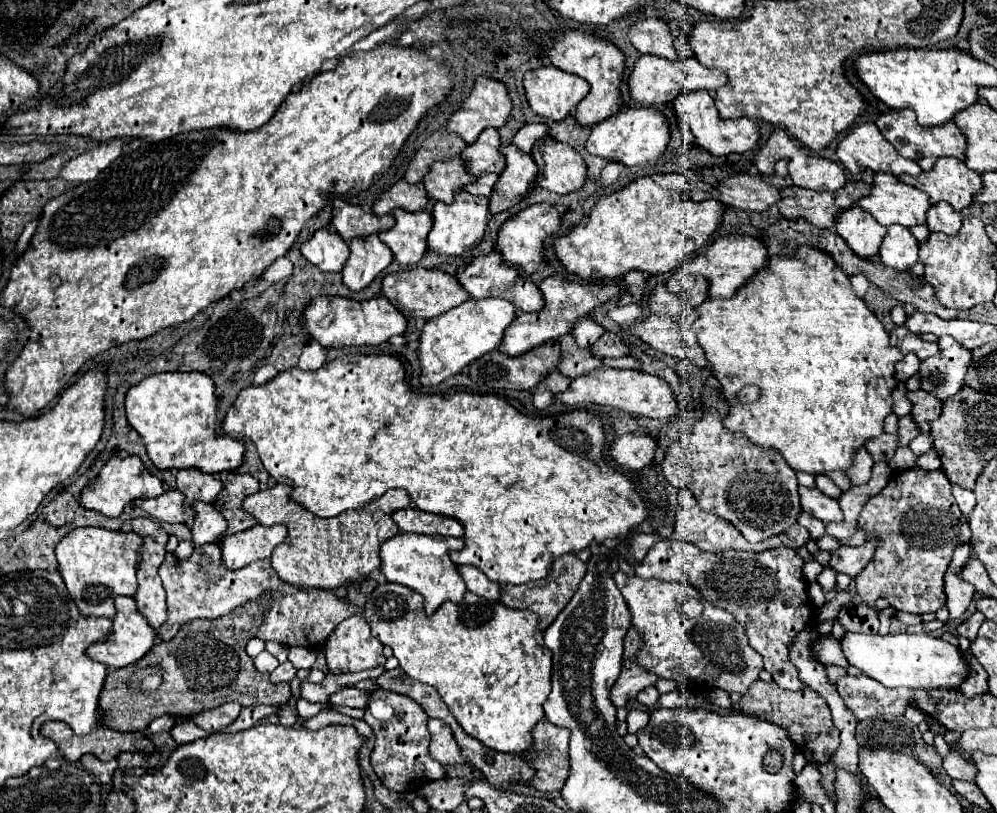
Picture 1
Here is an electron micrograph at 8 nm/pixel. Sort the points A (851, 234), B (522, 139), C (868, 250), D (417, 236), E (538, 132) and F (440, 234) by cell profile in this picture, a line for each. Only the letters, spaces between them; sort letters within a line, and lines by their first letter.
A C
B E
D
F

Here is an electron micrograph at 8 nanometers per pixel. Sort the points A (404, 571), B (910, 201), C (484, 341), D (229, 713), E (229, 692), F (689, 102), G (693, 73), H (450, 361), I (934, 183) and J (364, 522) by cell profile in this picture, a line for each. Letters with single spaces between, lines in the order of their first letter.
A
B
C H
D
E
F
G
I
J

